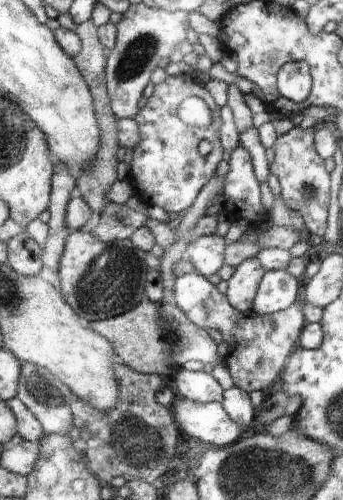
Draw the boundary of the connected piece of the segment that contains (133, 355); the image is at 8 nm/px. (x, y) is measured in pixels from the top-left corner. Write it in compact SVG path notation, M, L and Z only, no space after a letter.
M146 299L134 310L121 316L90 322L88 325L116 346L119 360L127 366L142 373L165 375L174 380L180 371L180 365L174 358L174 352L180 348L180 334L168 324L162 308L164 303Z

